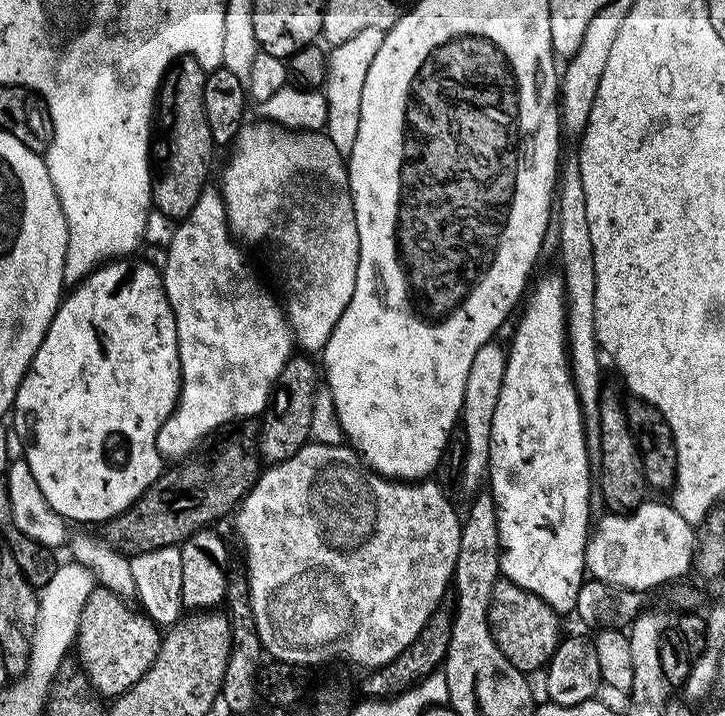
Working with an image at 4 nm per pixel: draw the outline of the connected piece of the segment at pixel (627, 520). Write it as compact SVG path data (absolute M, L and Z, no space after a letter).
M645 502L633 512L604 514L598 520L584 547L584 567L591 579L648 594L651 588L660 588L693 571L696 534L671 503Z

